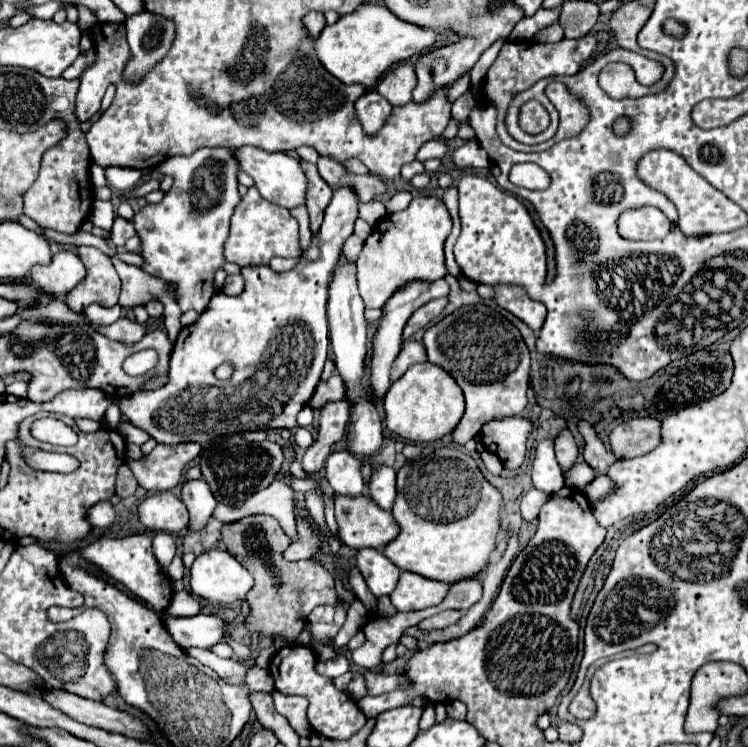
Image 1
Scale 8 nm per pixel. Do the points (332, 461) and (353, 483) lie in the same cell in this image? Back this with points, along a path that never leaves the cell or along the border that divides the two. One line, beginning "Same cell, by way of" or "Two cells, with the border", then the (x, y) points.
Same cell, by way of (340, 476)

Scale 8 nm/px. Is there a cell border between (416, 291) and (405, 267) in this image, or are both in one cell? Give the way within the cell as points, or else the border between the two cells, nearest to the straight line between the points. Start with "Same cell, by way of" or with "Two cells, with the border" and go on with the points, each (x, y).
Two cells, with the border (384, 309), (388, 299), (391, 299), (392, 295), (396, 294), (396, 291), (401, 290), (408, 283), (414, 281), (433, 283), (444, 279)

